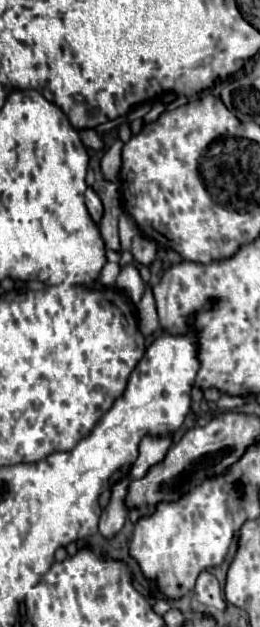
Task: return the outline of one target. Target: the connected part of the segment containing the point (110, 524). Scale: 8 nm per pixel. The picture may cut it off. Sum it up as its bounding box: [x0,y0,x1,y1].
[98,478,130,538]

